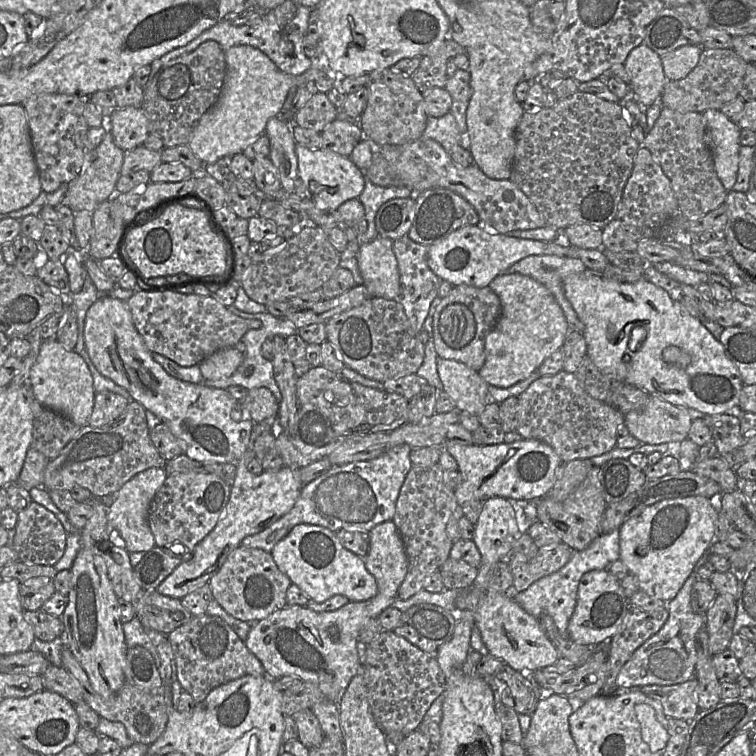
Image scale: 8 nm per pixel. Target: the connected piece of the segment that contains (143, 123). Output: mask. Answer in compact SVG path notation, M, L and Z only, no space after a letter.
M141 107L117 108L109 124L114 143L124 152L143 146L150 133L150 123Z

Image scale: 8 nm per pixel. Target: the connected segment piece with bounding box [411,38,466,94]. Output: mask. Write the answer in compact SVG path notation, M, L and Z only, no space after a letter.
M448 38L439 49L421 58L415 73L411 76L415 86L422 93L434 88L444 88L447 82L447 62L456 55L465 54L465 48Z

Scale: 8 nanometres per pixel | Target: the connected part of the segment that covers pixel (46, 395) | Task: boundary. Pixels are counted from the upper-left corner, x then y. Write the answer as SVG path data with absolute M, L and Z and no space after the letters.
M56 338L42 341L29 381L32 392L41 405L66 416L78 427L88 424L96 394L94 382L86 362L74 350L67 350Z

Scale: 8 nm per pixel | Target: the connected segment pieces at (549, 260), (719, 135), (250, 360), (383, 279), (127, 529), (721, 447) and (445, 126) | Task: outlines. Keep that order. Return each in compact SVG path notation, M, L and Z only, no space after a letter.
M554 255L528 256L514 263L506 271L506 273L519 273L529 276L543 284L562 308L568 323L568 332L575 331L580 334L582 325L564 295L563 279L571 274L584 274L585 272L589 272L589 270L581 260Z
M709 109L702 115L715 171L724 188L730 192L737 181L741 129L720 110Z
M269 320L261 323L258 329L249 329L238 345L242 345L244 360L240 367L229 377L215 380L216 389L227 389L232 386L243 386L247 390L265 387L269 389L275 398L281 401L281 392L274 379L273 363L263 357L261 347L265 340L297 333L296 326L287 321Z
M377 236L360 246L356 259L371 297L398 301L400 274L393 240Z
M151 467L139 472L115 493L115 500L107 508L107 519L113 528L114 535L123 541L123 546L129 553L147 552L156 545L148 524L148 512L153 497L167 476L164 467Z
M720 414L705 416L704 421L709 427L718 454L723 456L744 442L740 429L739 415Z
M452 113L442 117L428 116L423 137L437 141L449 154L459 145L468 147Z

